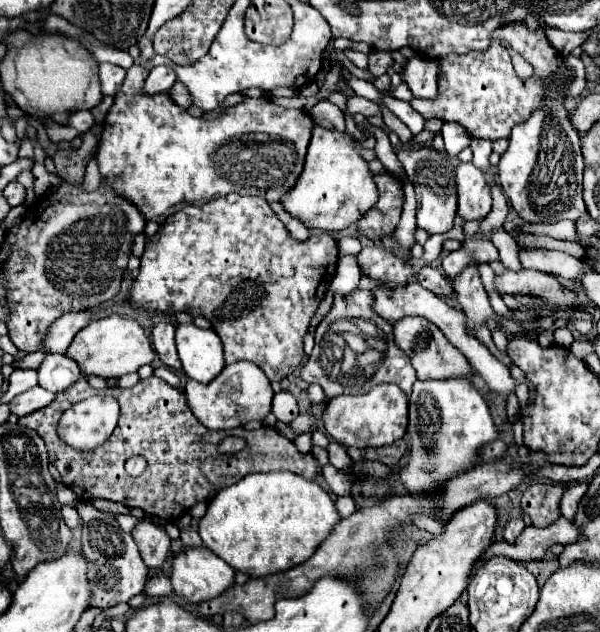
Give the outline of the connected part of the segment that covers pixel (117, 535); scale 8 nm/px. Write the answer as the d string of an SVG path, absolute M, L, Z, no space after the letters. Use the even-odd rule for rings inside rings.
M83 526L81 554L89 560L87 580L91 582L91 606L89 608L111 608L121 602L129 602L135 594L141 594L147 582L149 568L145 566L139 548L131 534L125 534L119 526L109 526L109 540L99 540L99 526Z

